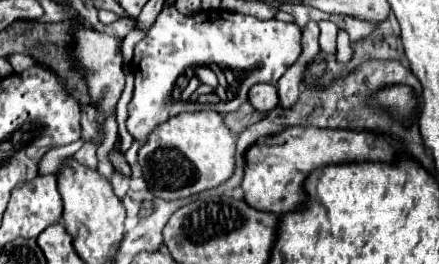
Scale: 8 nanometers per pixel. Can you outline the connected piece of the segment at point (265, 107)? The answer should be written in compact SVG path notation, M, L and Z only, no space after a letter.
M258 83L250 89L248 93L248 101L258 109L258 111L272 111L280 99L278 99L278 91L274 85L266 85L266 83Z

